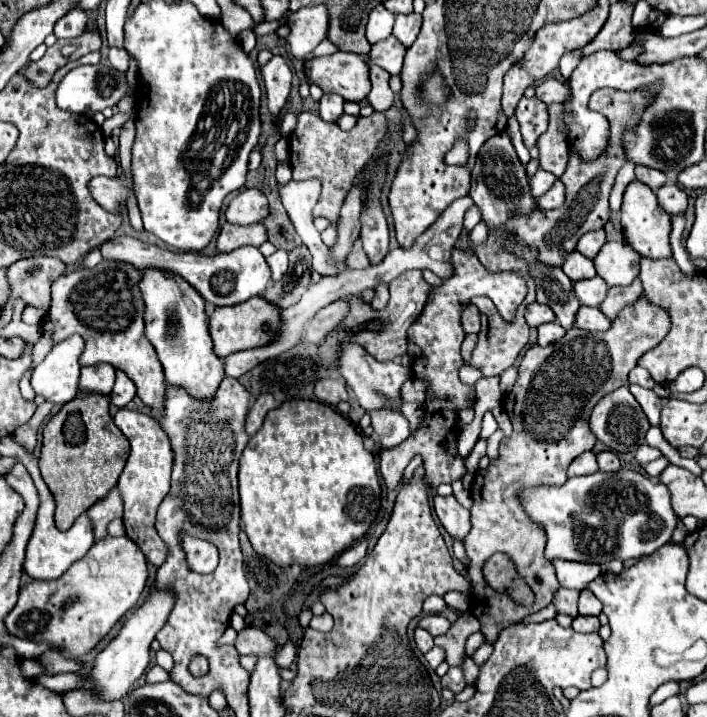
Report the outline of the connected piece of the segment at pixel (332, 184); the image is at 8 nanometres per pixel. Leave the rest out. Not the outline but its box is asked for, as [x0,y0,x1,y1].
[289,113,386,227]

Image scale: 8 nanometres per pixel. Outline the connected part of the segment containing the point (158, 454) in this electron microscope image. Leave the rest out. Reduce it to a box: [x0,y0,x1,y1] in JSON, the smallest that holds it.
[114,409,172,567]

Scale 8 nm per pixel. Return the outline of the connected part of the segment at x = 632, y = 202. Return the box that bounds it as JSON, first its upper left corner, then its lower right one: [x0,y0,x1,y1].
[622,181,672,259]

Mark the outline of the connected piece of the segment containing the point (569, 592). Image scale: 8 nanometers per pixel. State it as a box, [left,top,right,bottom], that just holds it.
[552,587,578,619]

